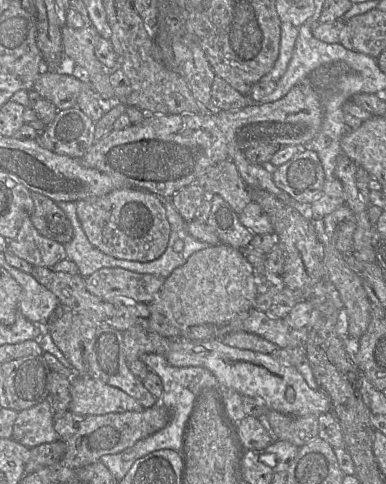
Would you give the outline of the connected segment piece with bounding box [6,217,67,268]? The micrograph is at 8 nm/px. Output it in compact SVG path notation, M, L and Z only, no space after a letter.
M30 217L23 221L17 236L8 241L6 251L27 261L33 267L52 268L67 259L64 245L42 236Z

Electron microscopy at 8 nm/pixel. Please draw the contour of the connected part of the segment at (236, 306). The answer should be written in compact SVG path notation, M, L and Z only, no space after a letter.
M221 243L192 254L184 265L176 268L165 279L157 298L150 304L155 304L157 310L169 318L176 326L224 325L242 313L255 310L256 298L260 292L261 285L258 283L253 266L245 257L244 250L235 249Z

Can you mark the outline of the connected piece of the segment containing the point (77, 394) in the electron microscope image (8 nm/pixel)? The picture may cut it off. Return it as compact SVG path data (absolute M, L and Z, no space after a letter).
M73 375L69 411L81 415L141 412L144 408L124 391L90 376Z

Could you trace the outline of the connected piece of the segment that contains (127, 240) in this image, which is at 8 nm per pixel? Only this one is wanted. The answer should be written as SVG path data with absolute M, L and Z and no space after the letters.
M126 187L106 195L76 201L78 217L89 242L103 253L118 259L152 262L167 249L171 227L164 200L140 188Z

